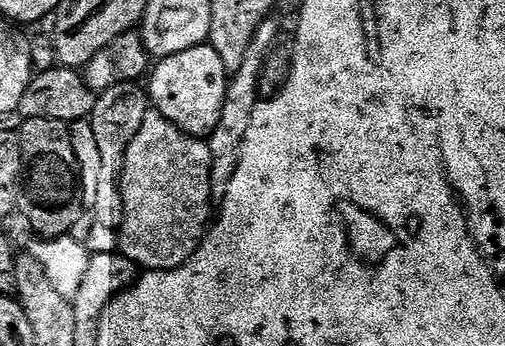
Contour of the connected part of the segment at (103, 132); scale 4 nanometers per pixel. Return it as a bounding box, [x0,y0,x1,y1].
[91,82,151,231]

